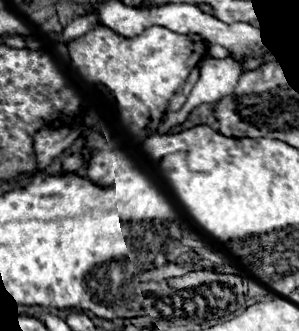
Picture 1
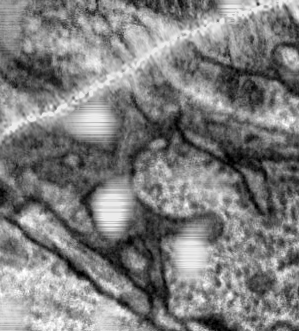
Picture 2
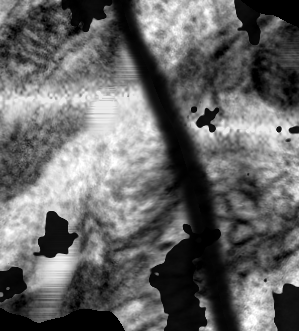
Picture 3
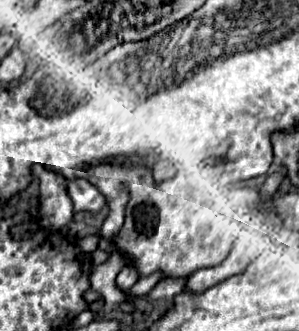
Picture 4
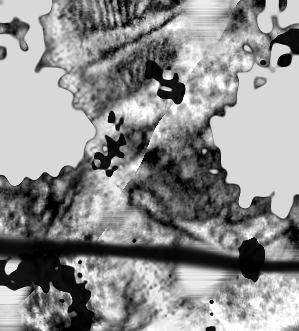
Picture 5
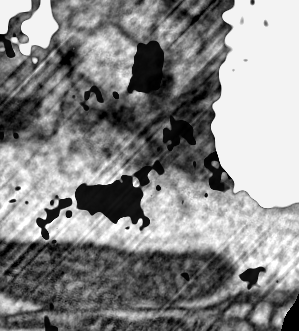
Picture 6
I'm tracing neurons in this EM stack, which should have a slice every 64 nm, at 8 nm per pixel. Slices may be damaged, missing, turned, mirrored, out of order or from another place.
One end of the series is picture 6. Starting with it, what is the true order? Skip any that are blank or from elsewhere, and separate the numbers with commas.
6, 1, 4, 3, 5, 2

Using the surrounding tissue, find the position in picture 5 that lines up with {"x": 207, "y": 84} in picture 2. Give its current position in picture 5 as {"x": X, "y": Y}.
{"x": 111, "y": 98}

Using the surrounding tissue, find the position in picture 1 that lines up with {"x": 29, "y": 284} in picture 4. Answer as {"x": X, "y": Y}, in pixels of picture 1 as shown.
{"x": 27, "y": 97}

